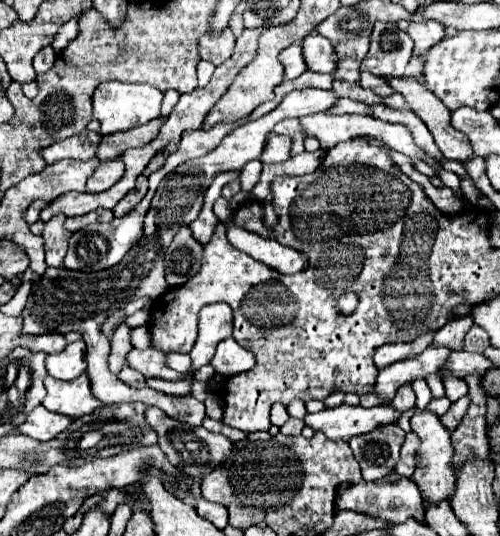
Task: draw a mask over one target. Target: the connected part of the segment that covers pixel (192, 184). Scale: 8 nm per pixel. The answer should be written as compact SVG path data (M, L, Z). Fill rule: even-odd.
M296 89L296 91L288 93L282 99L282 103L268 115L264 115L256 121L248 121L248 123L236 127L234 131L230 131L222 139L222 143L208 155L190 159L190 161L178 165L170 175L166 175L162 179L162 183L156 189L154 201L144 219L142 239L138 241L138 245L134 245L134 249L130 249L130 253L126 253L126 257L118 265L98 271L98 273L80 273L80 271L68 271L64 267L48 267L42 277L32 281L32 291L28 295L28 303L22 311L22 319L24 319L22 333L46 335L46 333L58 333L58 331L60 333L78 331L84 337L86 347L88 347L86 349L88 375L90 375L92 393L96 399L100 399L104 405L124 403L124 401L140 401L144 405L154 405L154 407L162 409L172 419L186 421L190 425L202 425L202 419L206 417L204 403L194 399L192 395L170 397L170 395L154 391L150 387L142 387L142 391L130 389L116 375L112 375L108 371L110 341L100 331L100 325L104 323L104 319L108 315L112 315L118 307L124 307L128 301L132 301L136 297L144 297L144 295L156 299L168 289L166 277L164 277L166 275L164 253L174 239L174 231L178 231L182 225L190 225L198 217L198 213L202 211L202 205L204 205L204 193L218 173L230 171L230 169L242 169L248 161L258 159L264 151L266 135L272 131L272 127L278 121L290 119L290 117L298 119L304 115L314 115L314 113L326 111L336 101L338 101L338 97L334 95L334 91L324 91L324 89L300 89L298 91ZM86 281L94 281L96 287L82 287L82 283L86 283ZM58 321L62 321L60 327L58 327Z

